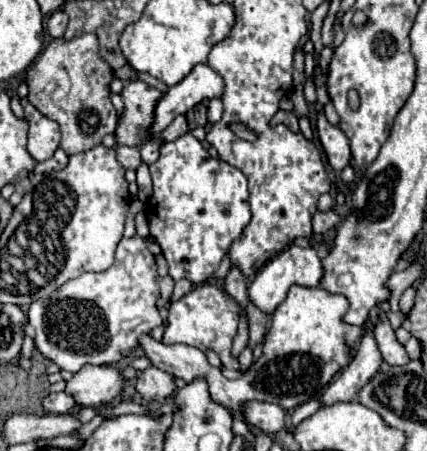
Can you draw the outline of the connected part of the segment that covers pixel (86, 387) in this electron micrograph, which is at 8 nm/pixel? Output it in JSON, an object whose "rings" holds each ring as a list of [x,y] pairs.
{"rings":[[[86,366],[66,382],[66,392],[76,398],[80,406],[104,406],[112,404],[124,390],[126,378],[116,366]]]}

